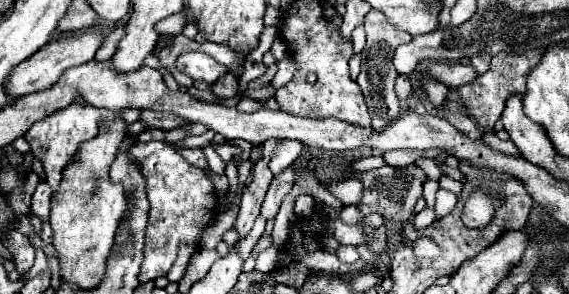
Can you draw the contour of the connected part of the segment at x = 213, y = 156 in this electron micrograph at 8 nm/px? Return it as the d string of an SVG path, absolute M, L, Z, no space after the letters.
M206 147L204 153L206 153L206 159L208 159L208 163L210 163L210 171L214 171L216 175L224 175L226 163L224 163L222 157L214 151L214 147Z

